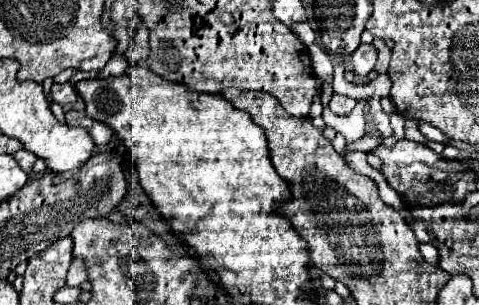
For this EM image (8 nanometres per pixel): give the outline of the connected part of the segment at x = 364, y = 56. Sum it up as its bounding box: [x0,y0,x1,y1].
[351,43,377,77]

